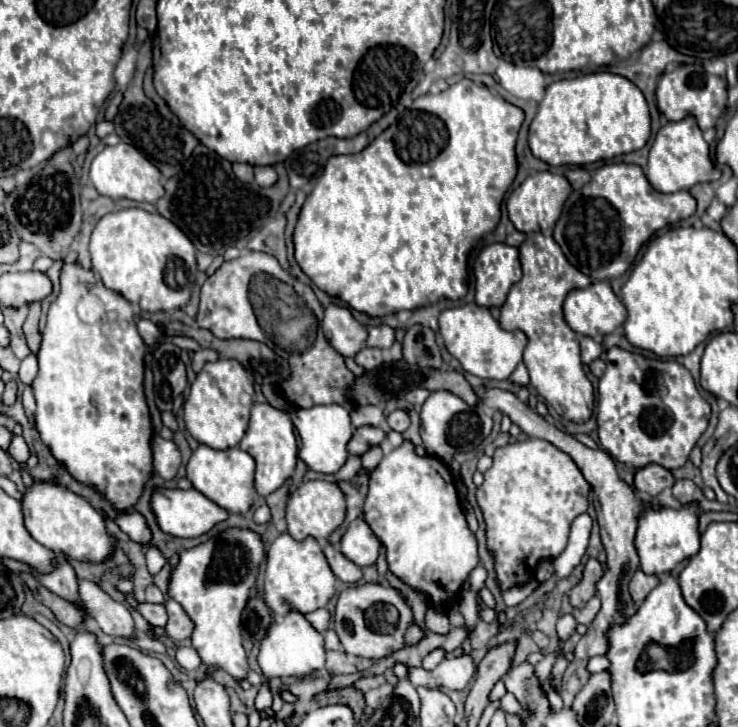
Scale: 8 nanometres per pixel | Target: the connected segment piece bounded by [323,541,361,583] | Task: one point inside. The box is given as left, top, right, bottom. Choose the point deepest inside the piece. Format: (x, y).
(346, 570)

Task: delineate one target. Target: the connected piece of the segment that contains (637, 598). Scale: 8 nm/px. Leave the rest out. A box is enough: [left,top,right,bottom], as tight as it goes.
[629,569,659,605]

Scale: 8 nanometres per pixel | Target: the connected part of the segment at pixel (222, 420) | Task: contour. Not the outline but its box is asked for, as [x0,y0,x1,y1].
[183,359,253,449]

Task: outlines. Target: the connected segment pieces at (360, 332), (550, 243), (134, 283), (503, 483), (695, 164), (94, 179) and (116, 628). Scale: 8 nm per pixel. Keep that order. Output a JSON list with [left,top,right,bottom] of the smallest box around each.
[[323,303,367,357],[499,233,595,423],[89,209,197,311],[477,439,591,591],[647,115,721,193],[89,143,165,203],[79,581,134,637]]

